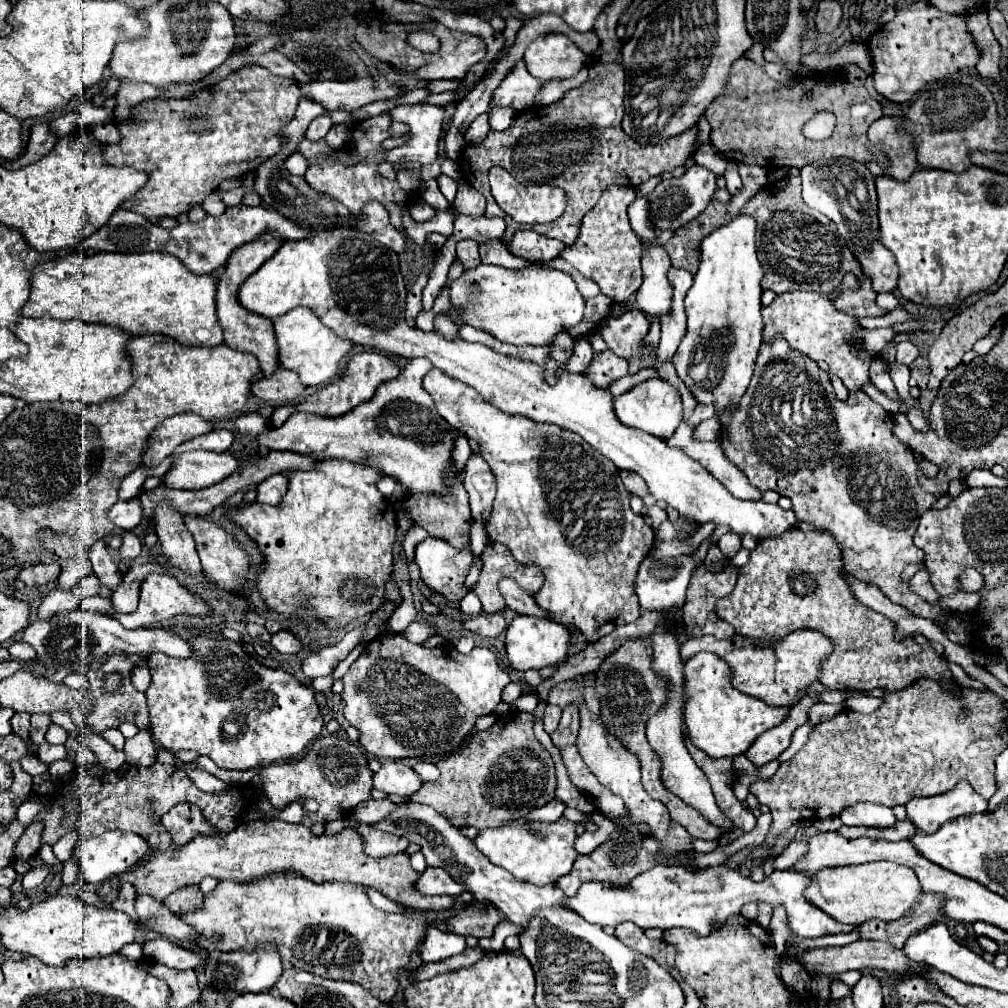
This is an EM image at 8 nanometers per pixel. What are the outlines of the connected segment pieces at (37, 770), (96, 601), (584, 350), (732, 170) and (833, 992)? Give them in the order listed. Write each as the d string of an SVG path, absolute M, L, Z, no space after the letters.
M26 755L26 757L22 757L20 759L20 765L22 765L22 769L28 773L28 775L42 775L42 773L46 773L48 771L48 765L46 763L40 763L40 759L38 757L30 757L30 755Z
M95 595L84 598L78 608L85 611L107 614L113 609L113 605L110 598L103 598L100 595Z
M580 339L580 341L576 343L576 347L574 347L572 357L566 361L566 363L568 363L568 365L566 365L566 367L568 367L566 371L571 373L584 373L584 371L590 367L592 357L594 357L594 351L592 351L590 343L584 341L584 339Z
M730 163L726 173L724 173L724 179L726 179L726 189L736 195L740 189L742 189L742 179L738 175L738 165L736 163Z
M832 981L832 987L830 987L830 999L836 1001L836 999L844 999L852 993L852 987L848 987L846 983L842 981Z

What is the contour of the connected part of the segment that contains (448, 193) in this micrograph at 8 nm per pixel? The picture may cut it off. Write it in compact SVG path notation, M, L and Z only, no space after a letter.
M444 174L439 175L436 179L440 191L445 196L445 198L448 199L450 203L452 203L452 201L454 201L454 197L456 197L456 191L458 191L458 185L456 185L456 183L454 183L454 181L450 179L450 177Z

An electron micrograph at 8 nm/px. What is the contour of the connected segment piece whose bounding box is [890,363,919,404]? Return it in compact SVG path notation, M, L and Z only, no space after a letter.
M890 363L890 377L896 385L896 391L900 395L902 401L906 403L918 403L919 399L913 398L910 395L910 387L908 387L908 379L910 379L910 369L906 365L900 365L900 363Z

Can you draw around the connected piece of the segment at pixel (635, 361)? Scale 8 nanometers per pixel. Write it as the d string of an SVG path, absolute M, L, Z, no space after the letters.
M634 309L626 317L608 317L600 323L600 335L606 341L606 345L620 357L628 357L630 361L630 373L634 375L642 367L656 365L656 351L642 351L640 355L640 343L646 337L650 327L648 317Z

